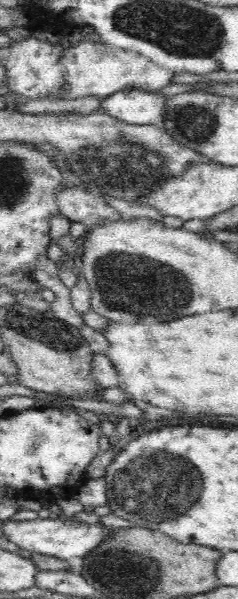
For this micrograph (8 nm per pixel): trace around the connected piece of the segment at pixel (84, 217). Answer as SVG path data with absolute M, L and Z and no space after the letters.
M68 187L59 197L62 215L69 220L83 223L89 230L123 220L119 211L105 202L95 191L85 192Z

